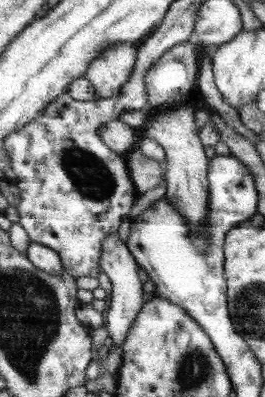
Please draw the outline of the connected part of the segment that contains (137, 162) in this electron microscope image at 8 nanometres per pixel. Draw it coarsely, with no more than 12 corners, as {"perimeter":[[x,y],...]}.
{"perimeter":[[132,149],[126,158],[139,194],[162,181],[158,161]]}

